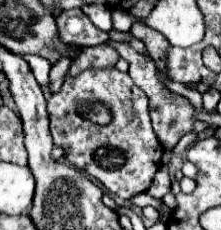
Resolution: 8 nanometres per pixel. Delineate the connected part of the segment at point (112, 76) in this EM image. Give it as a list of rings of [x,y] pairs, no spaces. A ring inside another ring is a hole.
[[[104,68],[86,70],[74,78],[66,76],[62,90],[48,100],[48,118],[54,144],[66,150],[66,160],[102,182],[114,196],[128,200],[134,194],[150,188],[154,172],[162,164],[164,148],[152,130],[148,96],[132,82],[128,74],[116,68]],[[92,102],[106,104],[112,114],[110,124],[102,126],[80,116],[78,106]]]

